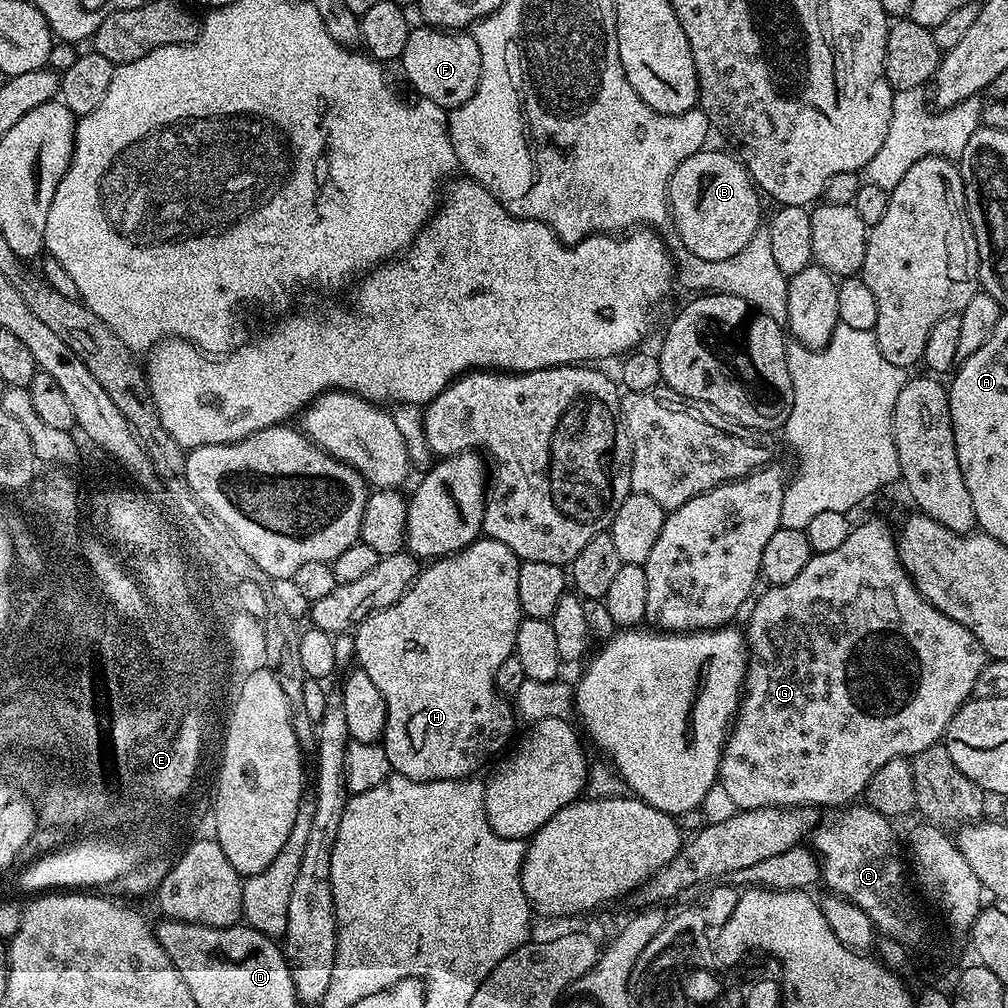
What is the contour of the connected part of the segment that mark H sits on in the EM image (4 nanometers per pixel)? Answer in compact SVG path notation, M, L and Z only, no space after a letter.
M478 538L474 543L460 552L453 552L451 556L441 556L429 563L428 568L417 575L416 580L408 588L408 592L394 606L390 606L381 612L375 612L367 616L363 622L357 624L354 629L356 642L355 663L374 681L382 698L386 698L386 730L382 747L388 759L389 769L397 776L405 776L411 780L467 780L476 772L488 759L492 752L500 752L504 747L509 747L508 739L512 731L518 725L517 717L514 715L514 708L505 697L496 690L496 675L498 666L506 662L506 658L513 655L516 646L516 635L518 626L522 619L520 603L518 602L518 570L521 566L520 557L510 550L510 546L502 546L502 542L487 538Z

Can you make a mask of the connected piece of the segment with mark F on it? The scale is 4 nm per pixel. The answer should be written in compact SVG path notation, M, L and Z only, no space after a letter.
M431 26L413 27L406 38L406 50L402 50L398 64L404 67L404 76L412 83L419 99L434 102L439 108L451 110L462 106L476 92L482 70L482 54L478 42L464 30L441 30Z

